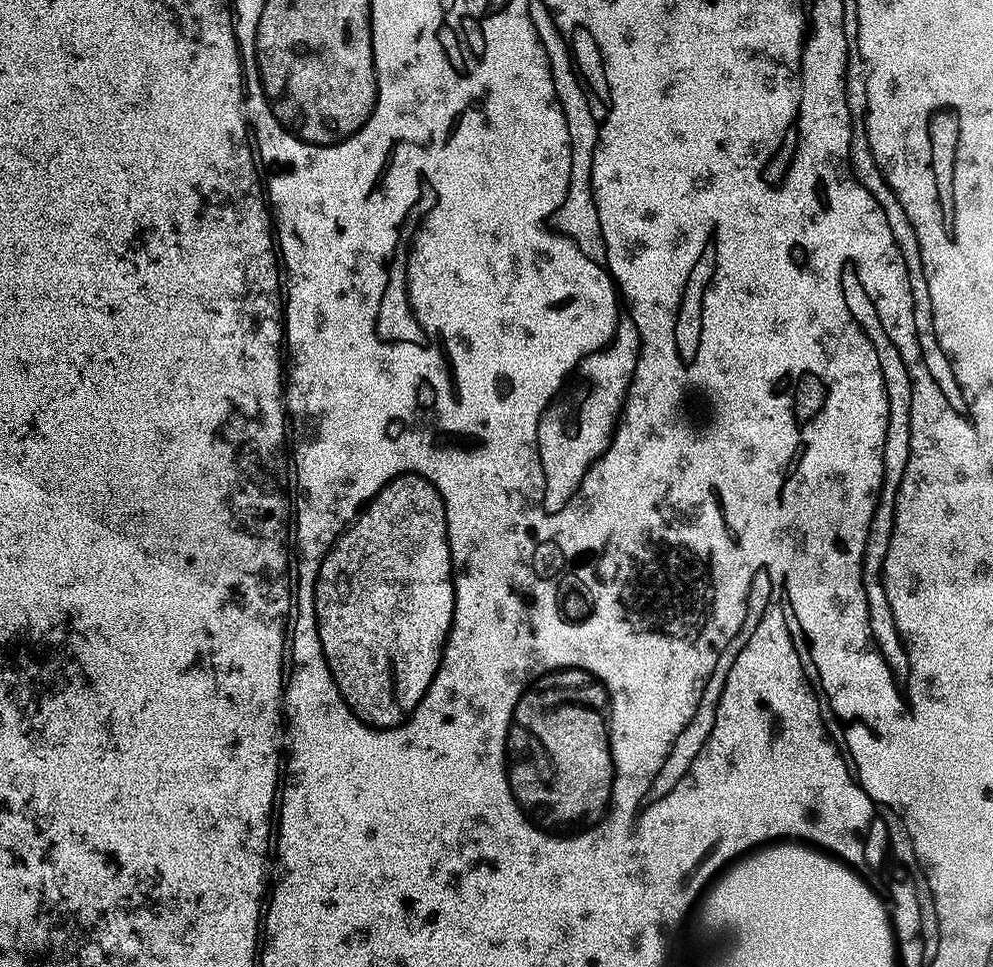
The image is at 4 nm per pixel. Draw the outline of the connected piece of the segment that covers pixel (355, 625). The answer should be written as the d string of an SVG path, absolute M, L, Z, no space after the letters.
M406 470L396 472L396 476L388 476L368 500L361 500L358 506L357 518L346 522L340 532L332 535L332 541L326 542L324 556L318 557L320 563L320 578L318 581L318 596L322 601L322 639L326 658L336 664L336 681L350 682L364 668L406 668L406 660L422 660L424 664L432 664L432 660L440 660L440 652L446 648L446 638L454 632L454 568L448 560L450 536L444 528L442 506L432 490L432 480L414 480Z

